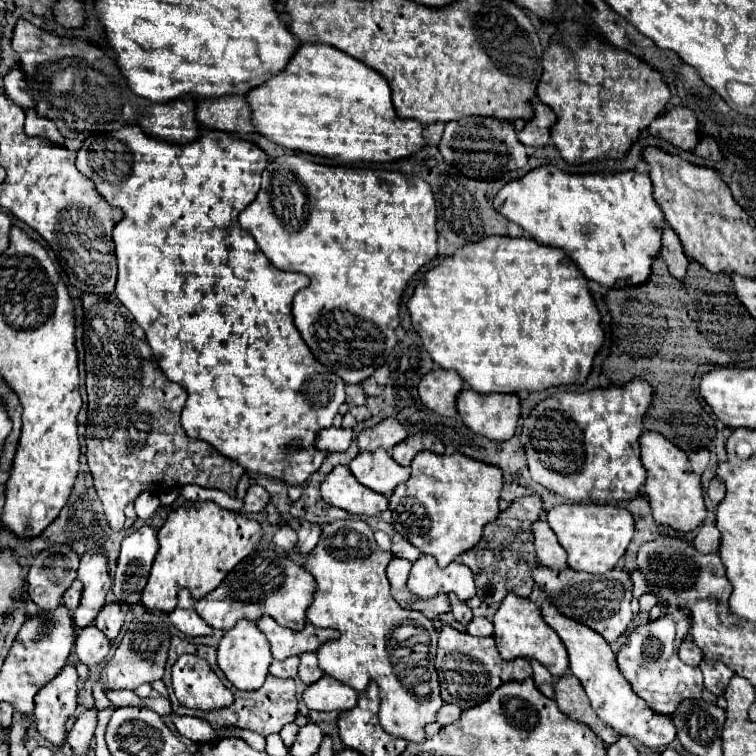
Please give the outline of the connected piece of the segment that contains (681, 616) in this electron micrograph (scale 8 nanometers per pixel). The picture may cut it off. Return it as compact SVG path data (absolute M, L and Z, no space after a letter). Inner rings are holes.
M676 609L674 613L662 615L656 621L648 621L646 625L636 627L616 655L620 673L628 679L632 691L636 691L636 695L640 695L648 707L660 715L672 715L678 703L684 699L700 699L704 689L702 671L682 663L678 657L678 647L688 635L690 625L692 619L688 609Z

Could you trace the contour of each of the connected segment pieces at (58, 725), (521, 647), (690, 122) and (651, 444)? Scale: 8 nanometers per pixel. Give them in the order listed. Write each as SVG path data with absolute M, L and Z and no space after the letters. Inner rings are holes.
M66 665L40 693L36 695L34 721L36 731L54 747L66 743L66 719L76 711L78 673Z
M508 593L506 599L502 601L500 609L494 615L494 639L496 639L496 647L498 653L502 655L502 659L536 659L540 661L554 679L558 679L560 675L564 675L568 671L568 653L566 647L562 645L560 637L544 623L540 609L528 601L528 599L518 599L516 595Z
M676 107L672 111L666 111L664 115L656 117L648 127L650 135L660 137L684 151L692 151L696 147L698 143L696 129L698 129L696 115L686 107Z
M652 431L642 433L640 447L642 447L642 465L648 471L644 489L654 513L654 521L684 535L694 531L706 519L706 505L702 499L700 477L692 471L688 455L676 449L674 443L670 443L668 439Z

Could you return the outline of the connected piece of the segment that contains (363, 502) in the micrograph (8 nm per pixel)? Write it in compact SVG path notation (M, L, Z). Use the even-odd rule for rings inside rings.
M336 465L322 483L322 499L354 515L378 515L388 509L388 499L356 481L346 465Z

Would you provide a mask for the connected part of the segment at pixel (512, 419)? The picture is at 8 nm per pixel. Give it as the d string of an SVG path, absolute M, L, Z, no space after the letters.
M462 391L458 395L458 415L474 433L492 441L508 441L518 427L520 399L516 395Z

